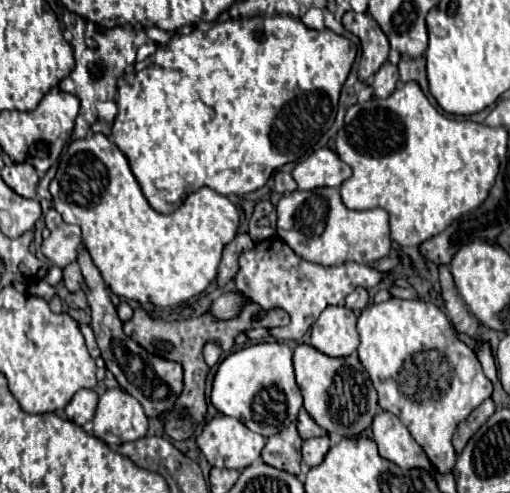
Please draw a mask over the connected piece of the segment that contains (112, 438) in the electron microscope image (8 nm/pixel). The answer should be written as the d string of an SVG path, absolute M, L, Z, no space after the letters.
M108 389L98 403L92 419L94 437L108 445L138 441L148 431L148 417L142 405L122 389Z

